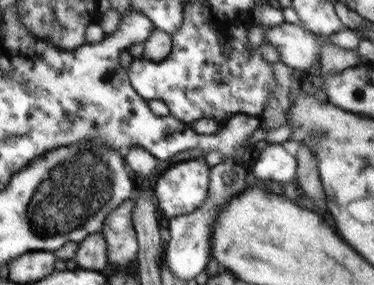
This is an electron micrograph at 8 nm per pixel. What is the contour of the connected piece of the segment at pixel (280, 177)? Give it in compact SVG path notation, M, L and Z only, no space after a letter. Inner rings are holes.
M270 144L259 150L255 166L250 170L250 175L253 180L268 182L278 181L281 184L291 183L296 179L297 160L296 157L291 156L283 147L283 144Z

